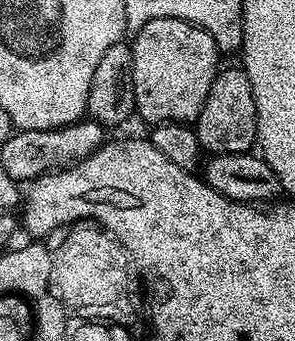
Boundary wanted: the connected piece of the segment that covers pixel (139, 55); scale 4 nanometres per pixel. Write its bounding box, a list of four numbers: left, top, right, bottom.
[131,17,219,125]

